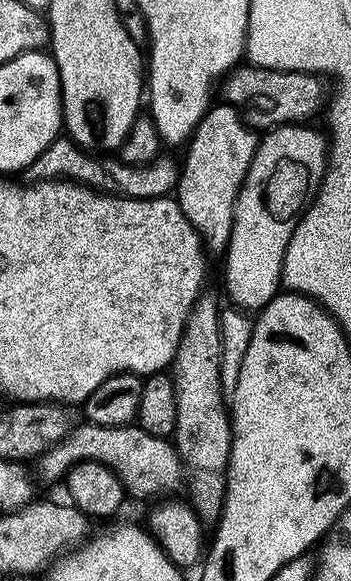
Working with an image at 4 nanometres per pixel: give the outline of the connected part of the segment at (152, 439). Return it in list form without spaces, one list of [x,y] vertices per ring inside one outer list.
[[[80,422],[64,440],[59,440],[53,448],[47,448],[38,457],[40,476],[46,483],[63,481],[68,472],[78,462],[97,460],[102,462],[119,478],[125,493],[136,500],[152,500],[167,497],[180,484],[182,465],[180,454],[165,437],[155,436],[139,426],[111,428]]]

